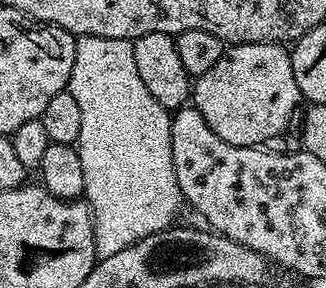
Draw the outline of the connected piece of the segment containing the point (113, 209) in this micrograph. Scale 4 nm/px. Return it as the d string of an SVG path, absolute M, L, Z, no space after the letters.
M82 35L75 45L75 65L71 69L69 86L67 88L79 101L79 109L83 112L83 129L79 129L79 137L76 141L76 149L79 153L79 161L83 161L83 181L85 182L84 202L89 204L89 211L93 215L93 232L95 233L95 249L98 259L115 257L115 253L127 249L127 245L135 245L135 241L143 241L143 237L151 237L160 231L168 231L174 226L177 210L183 207L181 190L175 181L175 169L171 161L171 115L151 97L147 85L139 78L139 69L135 69L135 53L133 44L128 39L112 39L111 37L95 37L94 35Z

